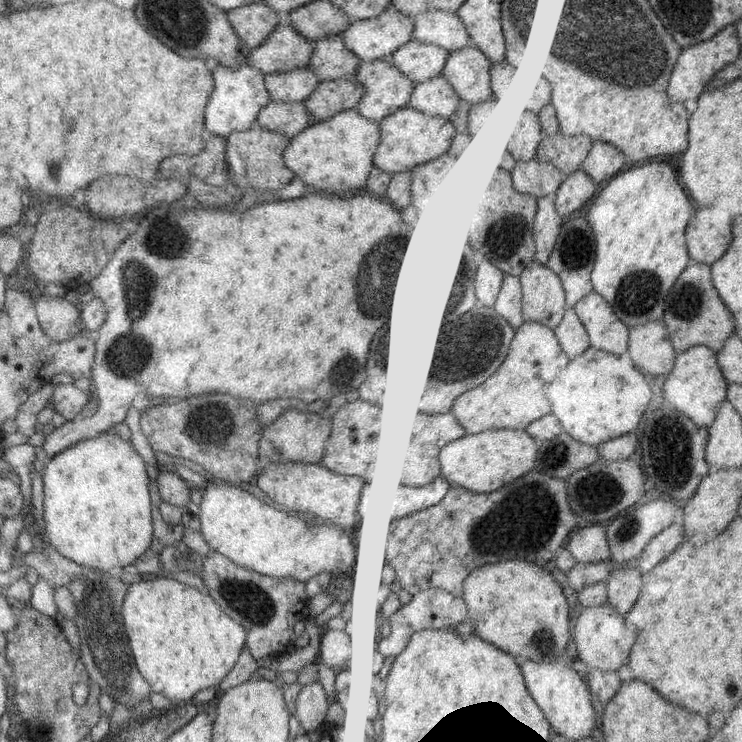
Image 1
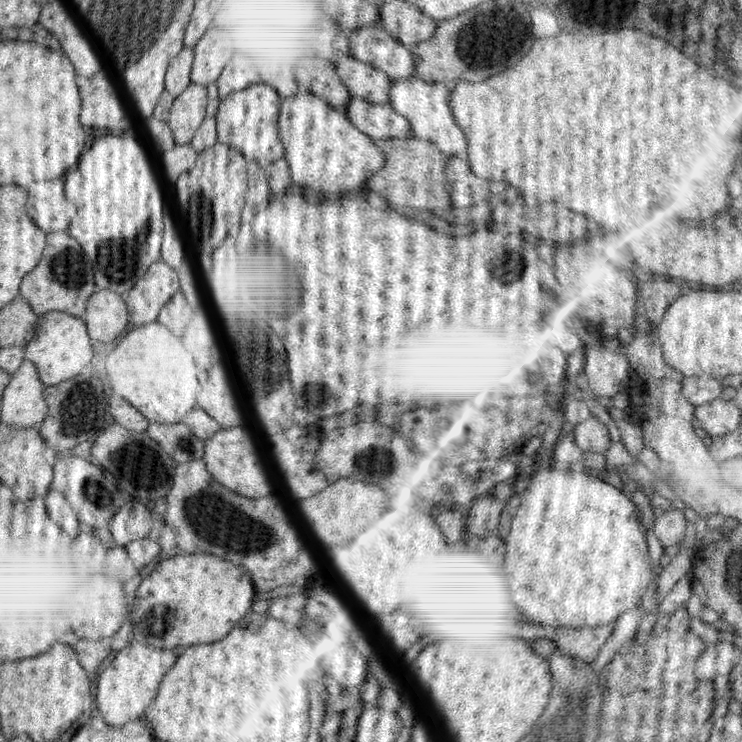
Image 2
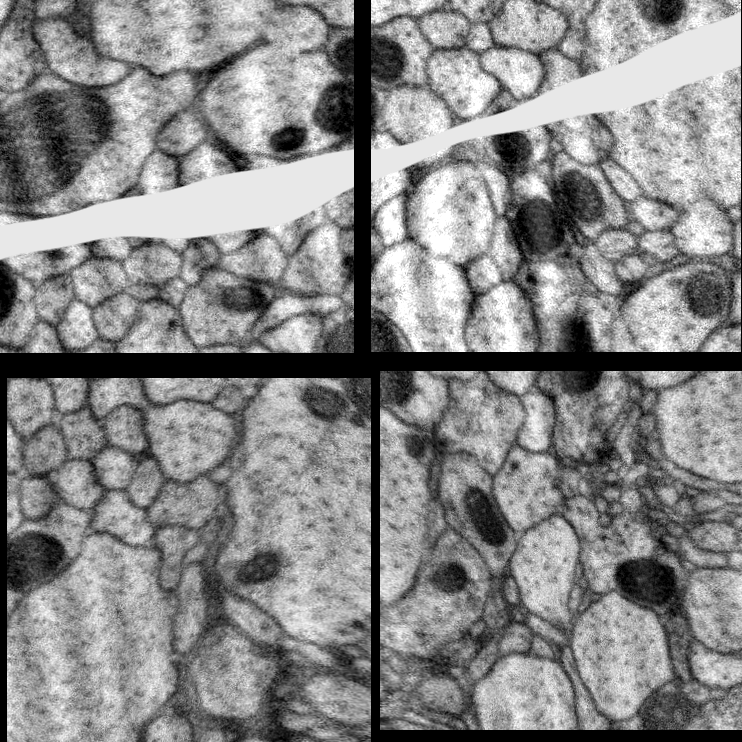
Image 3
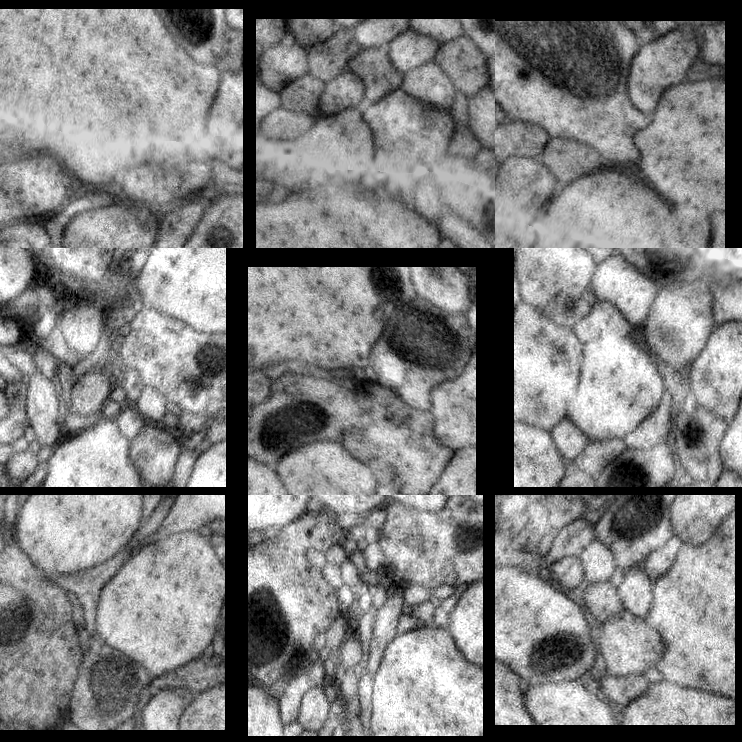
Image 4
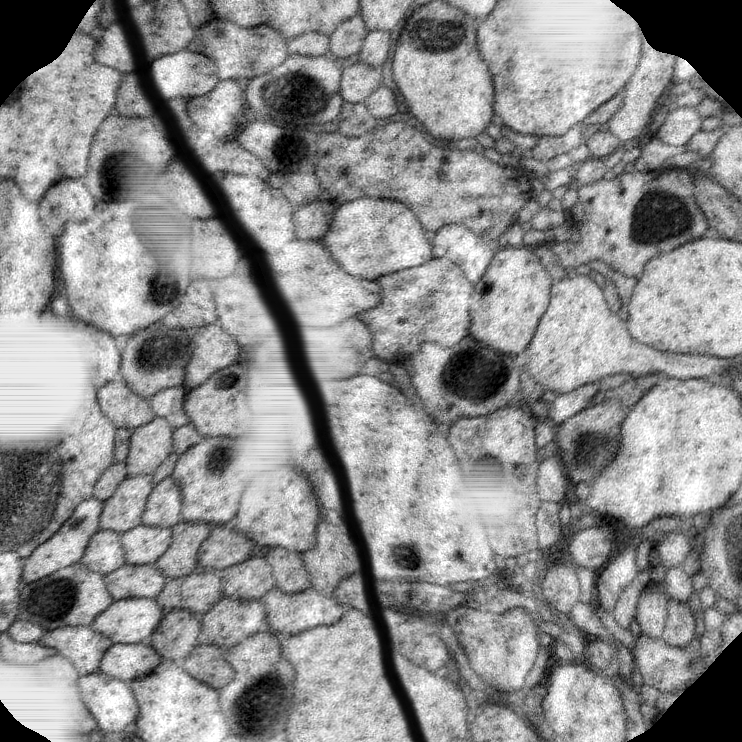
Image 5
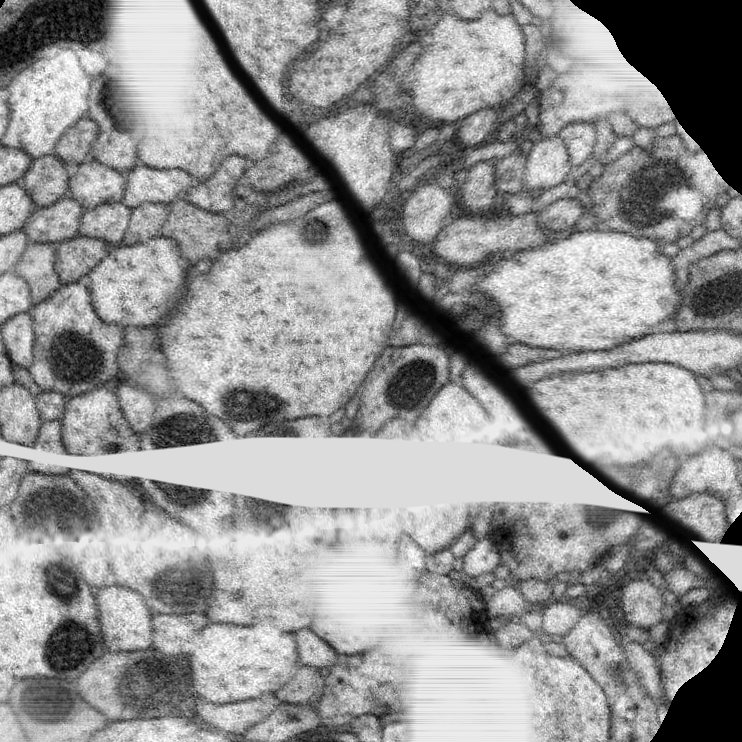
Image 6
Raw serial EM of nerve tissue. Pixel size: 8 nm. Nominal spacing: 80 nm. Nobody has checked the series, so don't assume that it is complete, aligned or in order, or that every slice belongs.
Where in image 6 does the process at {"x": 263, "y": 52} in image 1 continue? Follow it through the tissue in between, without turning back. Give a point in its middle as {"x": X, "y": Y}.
{"x": 92, "y": 183}

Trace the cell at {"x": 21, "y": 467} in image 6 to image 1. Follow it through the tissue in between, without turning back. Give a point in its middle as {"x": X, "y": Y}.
{"x": 568, "y": 153}

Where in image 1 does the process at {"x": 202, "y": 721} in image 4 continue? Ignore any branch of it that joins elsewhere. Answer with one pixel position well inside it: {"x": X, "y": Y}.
{"x": 252, "y": 730}

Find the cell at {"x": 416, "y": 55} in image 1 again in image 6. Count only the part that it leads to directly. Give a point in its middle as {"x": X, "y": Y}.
{"x": 4, "y": 297}

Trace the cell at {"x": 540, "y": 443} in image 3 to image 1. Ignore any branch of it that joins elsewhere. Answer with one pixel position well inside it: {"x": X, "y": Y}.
{"x": 402, "y": 502}

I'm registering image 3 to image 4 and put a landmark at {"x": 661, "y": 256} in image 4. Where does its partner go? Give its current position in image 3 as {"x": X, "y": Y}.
{"x": 338, "y": 119}

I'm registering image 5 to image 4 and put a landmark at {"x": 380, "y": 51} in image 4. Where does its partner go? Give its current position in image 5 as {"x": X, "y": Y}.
{"x": 158, "y": 565}

